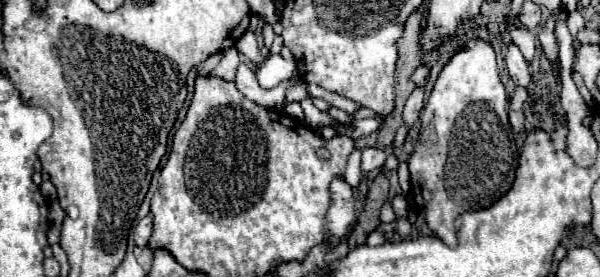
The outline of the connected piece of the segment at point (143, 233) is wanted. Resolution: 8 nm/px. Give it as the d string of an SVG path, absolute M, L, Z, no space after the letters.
M145 216L143 220L139 220L139 224L137 224L137 228L135 228L135 244L137 246L141 246L141 248L145 248L147 246L147 242L149 242L149 238L151 238L151 230L153 230L153 220L151 220L151 216Z

